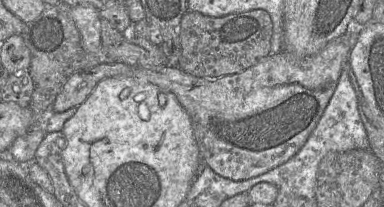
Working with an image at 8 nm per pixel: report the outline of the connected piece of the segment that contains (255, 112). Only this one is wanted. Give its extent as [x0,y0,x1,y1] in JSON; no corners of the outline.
[51,32,359,181]

